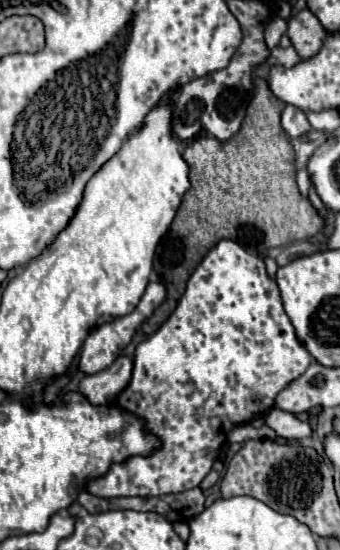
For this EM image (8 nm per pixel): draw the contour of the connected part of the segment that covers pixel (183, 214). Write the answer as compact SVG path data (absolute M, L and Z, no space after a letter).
M258 77L256 95L248 105L244 123L230 141L222 143L212 137L198 137L186 147L184 159L190 165L192 189L184 195L170 231L160 241L154 257L154 269L166 285L168 297L150 319L142 323L144 333L152 335L176 309L186 291L188 277L218 239L234 239L248 253L262 253L294 241L304 241L304 237L316 237L324 229L324 219L310 199L298 191L294 147L280 125L280 115L282 103L274 97L268 83Z

